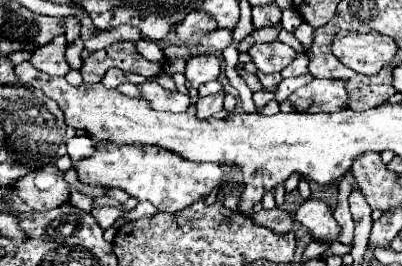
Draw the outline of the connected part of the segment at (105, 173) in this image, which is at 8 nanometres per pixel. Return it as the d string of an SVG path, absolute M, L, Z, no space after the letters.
M100 143L98 151L90 157L80 159L74 165L78 181L84 185L122 189L138 201L152 203L158 211L178 213L182 207L204 199L212 187L222 187L222 165L218 163L192 163L178 157L172 151L160 147L138 147L138 145L116 145Z

